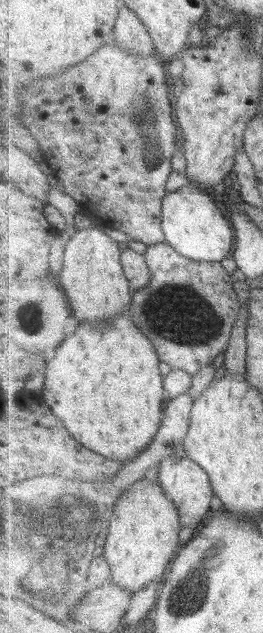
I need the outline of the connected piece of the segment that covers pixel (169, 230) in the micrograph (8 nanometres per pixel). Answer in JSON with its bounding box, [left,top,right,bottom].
[163,182,238,262]

